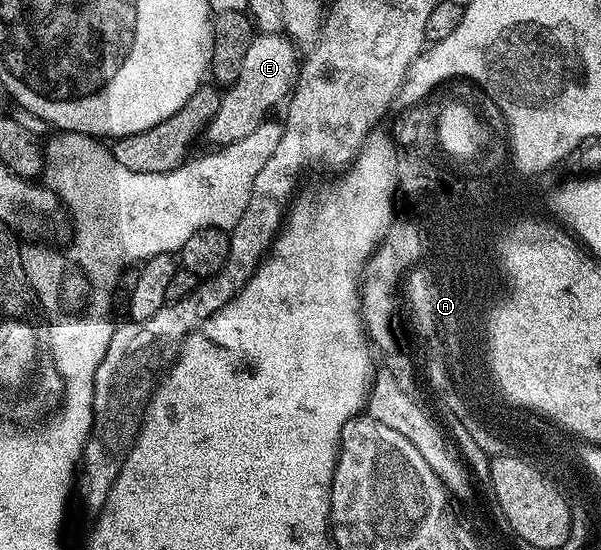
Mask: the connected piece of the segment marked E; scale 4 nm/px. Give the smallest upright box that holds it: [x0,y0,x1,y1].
[206,32,301,147]

